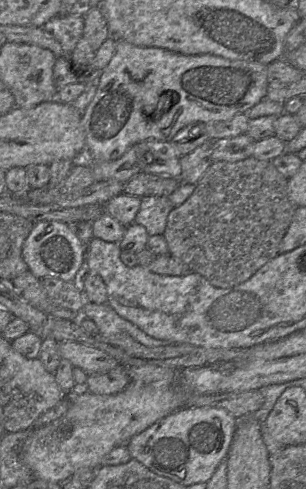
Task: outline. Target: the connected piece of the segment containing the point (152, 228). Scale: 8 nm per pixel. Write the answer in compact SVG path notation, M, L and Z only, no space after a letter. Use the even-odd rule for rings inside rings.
M166 196L141 197L140 208L134 223L142 225L149 236L162 235L166 227L168 214L174 207Z

